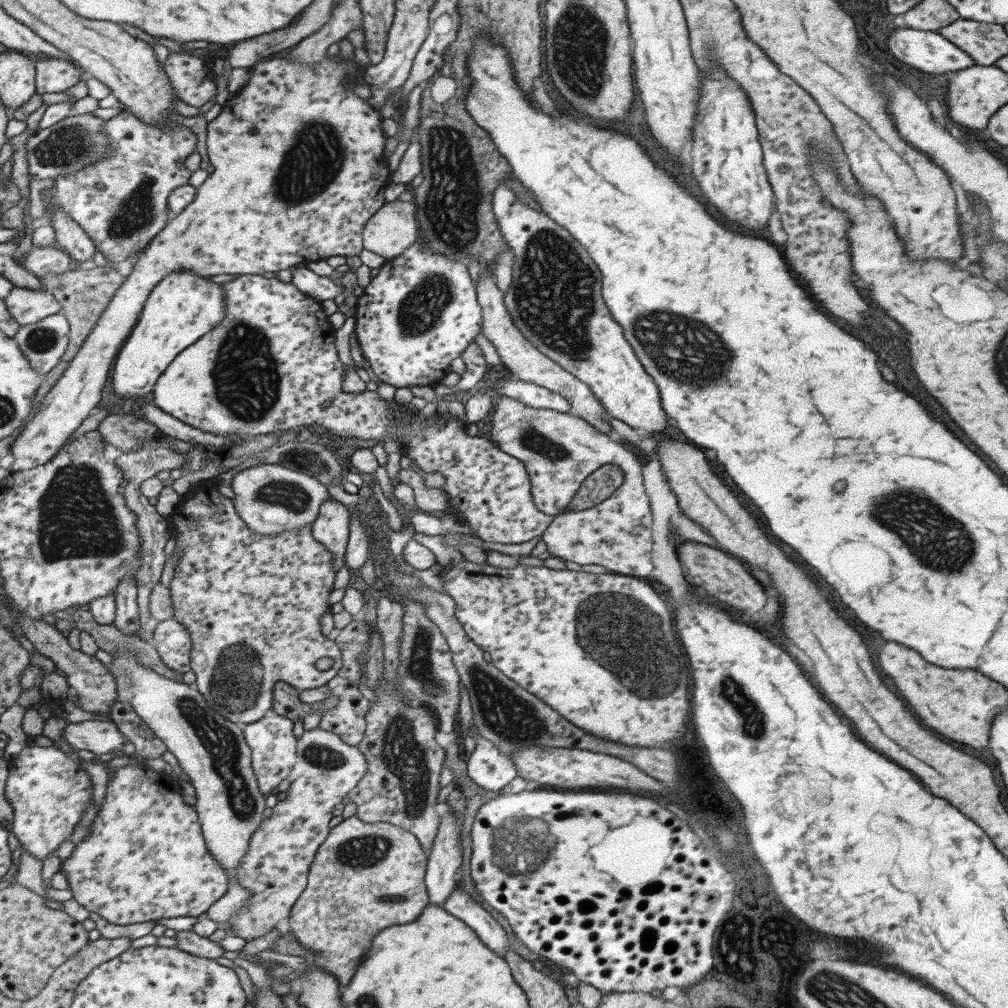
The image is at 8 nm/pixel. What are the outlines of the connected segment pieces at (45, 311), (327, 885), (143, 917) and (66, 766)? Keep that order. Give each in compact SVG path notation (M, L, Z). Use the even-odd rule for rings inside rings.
M12 286L9 294L3 299L9 316L18 326L39 322L46 316L60 313L60 304L45 288L43 290L25 290Z
M357 815L350 816L349 818L342 819L340 823L337 823L333 828L328 830L328 834L325 841L319 846L311 865L309 866L306 886L303 893L297 898L294 906L291 907L288 918L284 921L284 927L287 931L291 932L291 935L295 937L295 941L303 947L307 947L309 951L313 951L313 962L322 970L322 972L328 972L332 976L335 976L337 983L345 985L353 977L355 966L359 964L359 960L363 958L363 954L367 952L367 946L371 944L371 938L381 930L381 928L387 928L393 924L393 920L397 920L397 924L407 924L407 922L413 922L421 910L428 906L428 895L426 894L426 888L424 884L424 874L426 870L426 856L427 853L423 852L423 849L418 844L418 841L409 832L402 830L398 826L392 825L387 822L373 822L365 823Z
M129 764L115 769L114 775L106 782L105 796L101 807L95 813L93 823L89 826L89 834L75 845L69 858L65 858L59 864L59 870L65 872L68 890L73 895L72 900L79 903L88 913L94 913L111 924L125 926L128 924L144 923L147 921L158 921L160 918L177 918L177 916L200 916L205 913L223 894L227 892L227 873L216 862L216 859L207 851L204 842L197 811L195 806L184 803L181 799L178 786L168 775L160 774L139 764Z
M27 740L21 752L9 760L5 799L12 810L12 831L21 847L34 858L42 859L54 852L64 839L69 840L72 829L91 801L93 785L88 773L78 769L81 762L75 750L62 752L55 746L40 747Z

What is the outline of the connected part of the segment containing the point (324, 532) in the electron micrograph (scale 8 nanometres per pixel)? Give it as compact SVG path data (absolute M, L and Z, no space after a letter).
M329 498L319 506L319 512L310 524L311 536L331 552L331 568L335 573L344 564L343 554L348 540L349 516L343 504Z

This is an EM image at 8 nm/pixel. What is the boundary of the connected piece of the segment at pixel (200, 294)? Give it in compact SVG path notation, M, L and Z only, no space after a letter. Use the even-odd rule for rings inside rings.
M189 269L171 271L166 277L161 278L161 281L155 284L155 287L147 295L137 321L123 341L123 347L120 347L119 354L115 358L116 364L113 364L113 373L111 374L111 385L115 395L124 401L130 398L141 401L147 393L152 392L156 379L176 356L203 334L215 328L223 318L225 318L223 283L211 282L209 277L197 275Z

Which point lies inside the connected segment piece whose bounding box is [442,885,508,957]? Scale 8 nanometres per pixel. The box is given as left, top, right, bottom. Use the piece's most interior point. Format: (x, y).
(458, 904)

